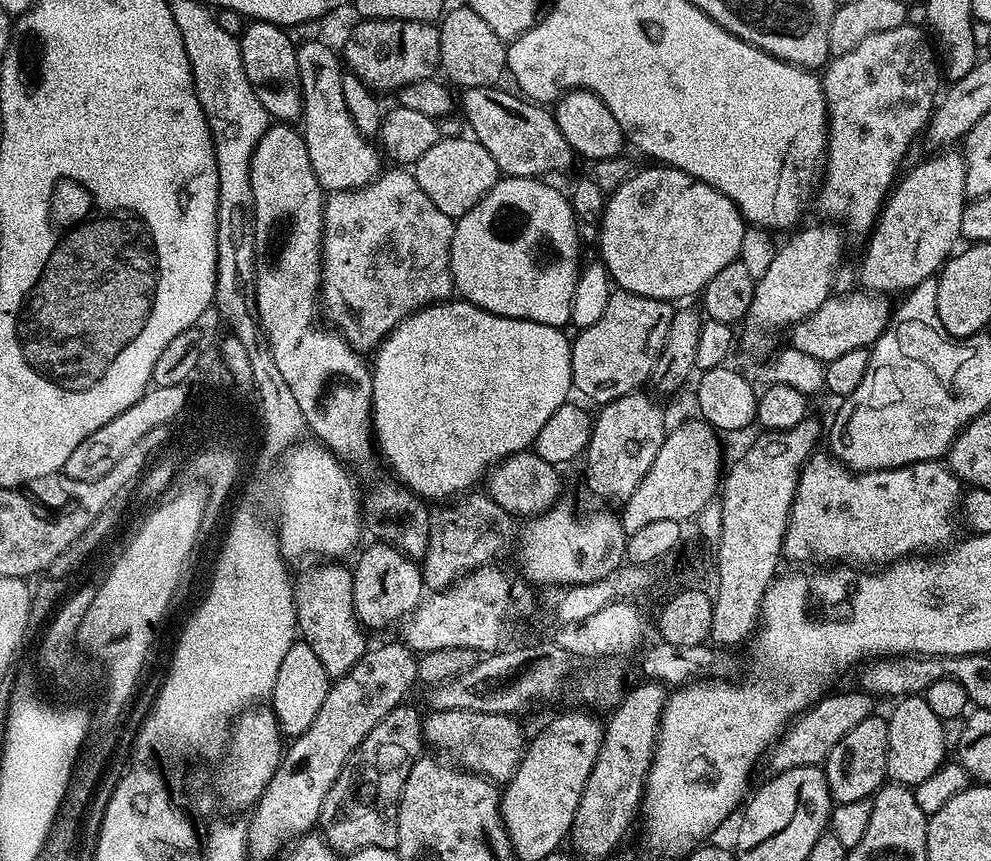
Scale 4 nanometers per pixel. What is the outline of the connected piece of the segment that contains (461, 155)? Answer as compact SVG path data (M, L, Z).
M464 134L445 136L436 141L415 162L414 175L426 198L430 198L430 202L434 202L442 214L453 218L465 216L502 176L494 158L490 158L486 151L486 146Z

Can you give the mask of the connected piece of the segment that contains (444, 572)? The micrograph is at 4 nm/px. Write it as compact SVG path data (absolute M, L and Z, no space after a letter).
M476 494L461 495L455 502L449 503L447 506L437 507L440 509L437 512L435 509L428 517L430 540L426 546L426 554L422 561L425 589L432 592L447 590L461 576L467 576L475 568L483 568L491 565L495 561L492 560L495 556L503 554L504 547L508 544L508 539L511 536L513 539L514 528L512 532L512 524L514 524L514 517L506 510L502 510L502 506L498 506L498 502L494 502L487 494L480 494L480 496L472 495Z

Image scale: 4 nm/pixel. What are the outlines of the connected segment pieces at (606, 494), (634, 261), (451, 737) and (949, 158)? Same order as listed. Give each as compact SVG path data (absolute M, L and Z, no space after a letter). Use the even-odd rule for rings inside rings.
M637 390L626 394L617 400L611 400L599 409L600 417L595 417L592 425L592 436L588 439L586 459L584 464L584 476L588 479L589 490L600 500L605 500L608 506L623 506L638 488L638 482L646 476L646 470L658 458L658 450L662 450L662 442L666 435L664 428L664 412L644 393Z
M667 166L648 167L652 168L642 169L633 180L632 177L626 178L607 197L603 216L598 221L598 229L600 228L600 254L598 256L603 261L605 270L608 271L611 277L611 283L619 291L638 294L642 298L658 298L659 300L667 300L669 302L684 302L687 301L684 300L687 296L692 296L695 292L696 295L703 293L704 287L710 282L710 278L714 278L714 274L718 274L718 270L722 270L722 266L730 266L730 262L734 262L739 257L742 238L746 229L746 221L734 201L726 198L726 194L722 194L718 190L711 188L706 182L702 182L698 178L694 178L677 168Z
M432 710L423 717L422 736L453 765L465 772L487 776L493 782L506 782L518 770L524 757L526 735L512 714L486 714L474 710Z
M956 150L937 151L929 160L914 165L908 173L905 171L884 201L876 226L867 237L864 261L858 267L859 283L867 291L907 293L923 280L933 279L953 255L956 240L961 239L966 170L963 155L952 151Z

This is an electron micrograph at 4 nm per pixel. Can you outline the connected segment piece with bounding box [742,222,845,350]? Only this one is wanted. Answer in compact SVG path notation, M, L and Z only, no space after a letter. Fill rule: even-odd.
M820 223L824 224L799 229L794 234L796 236L783 247L781 245L766 272L757 279L750 308L742 324L742 340L746 349L764 347L776 331L785 331L808 317L832 295L845 237L839 225Z

